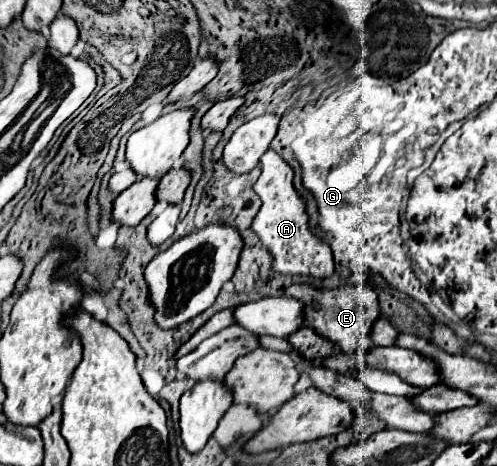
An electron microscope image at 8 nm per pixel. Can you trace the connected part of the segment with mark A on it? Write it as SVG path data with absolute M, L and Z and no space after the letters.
M266 150L262 154L260 166L262 166L262 174L254 184L254 192L262 200L262 206L252 220L252 230L272 256L272 272L286 276L300 274L312 278L332 276L334 272L332 252L324 242L320 242L308 230L308 216L304 212L304 202L300 200L300 196L292 186L292 178L294 178L292 168L274 150Z

